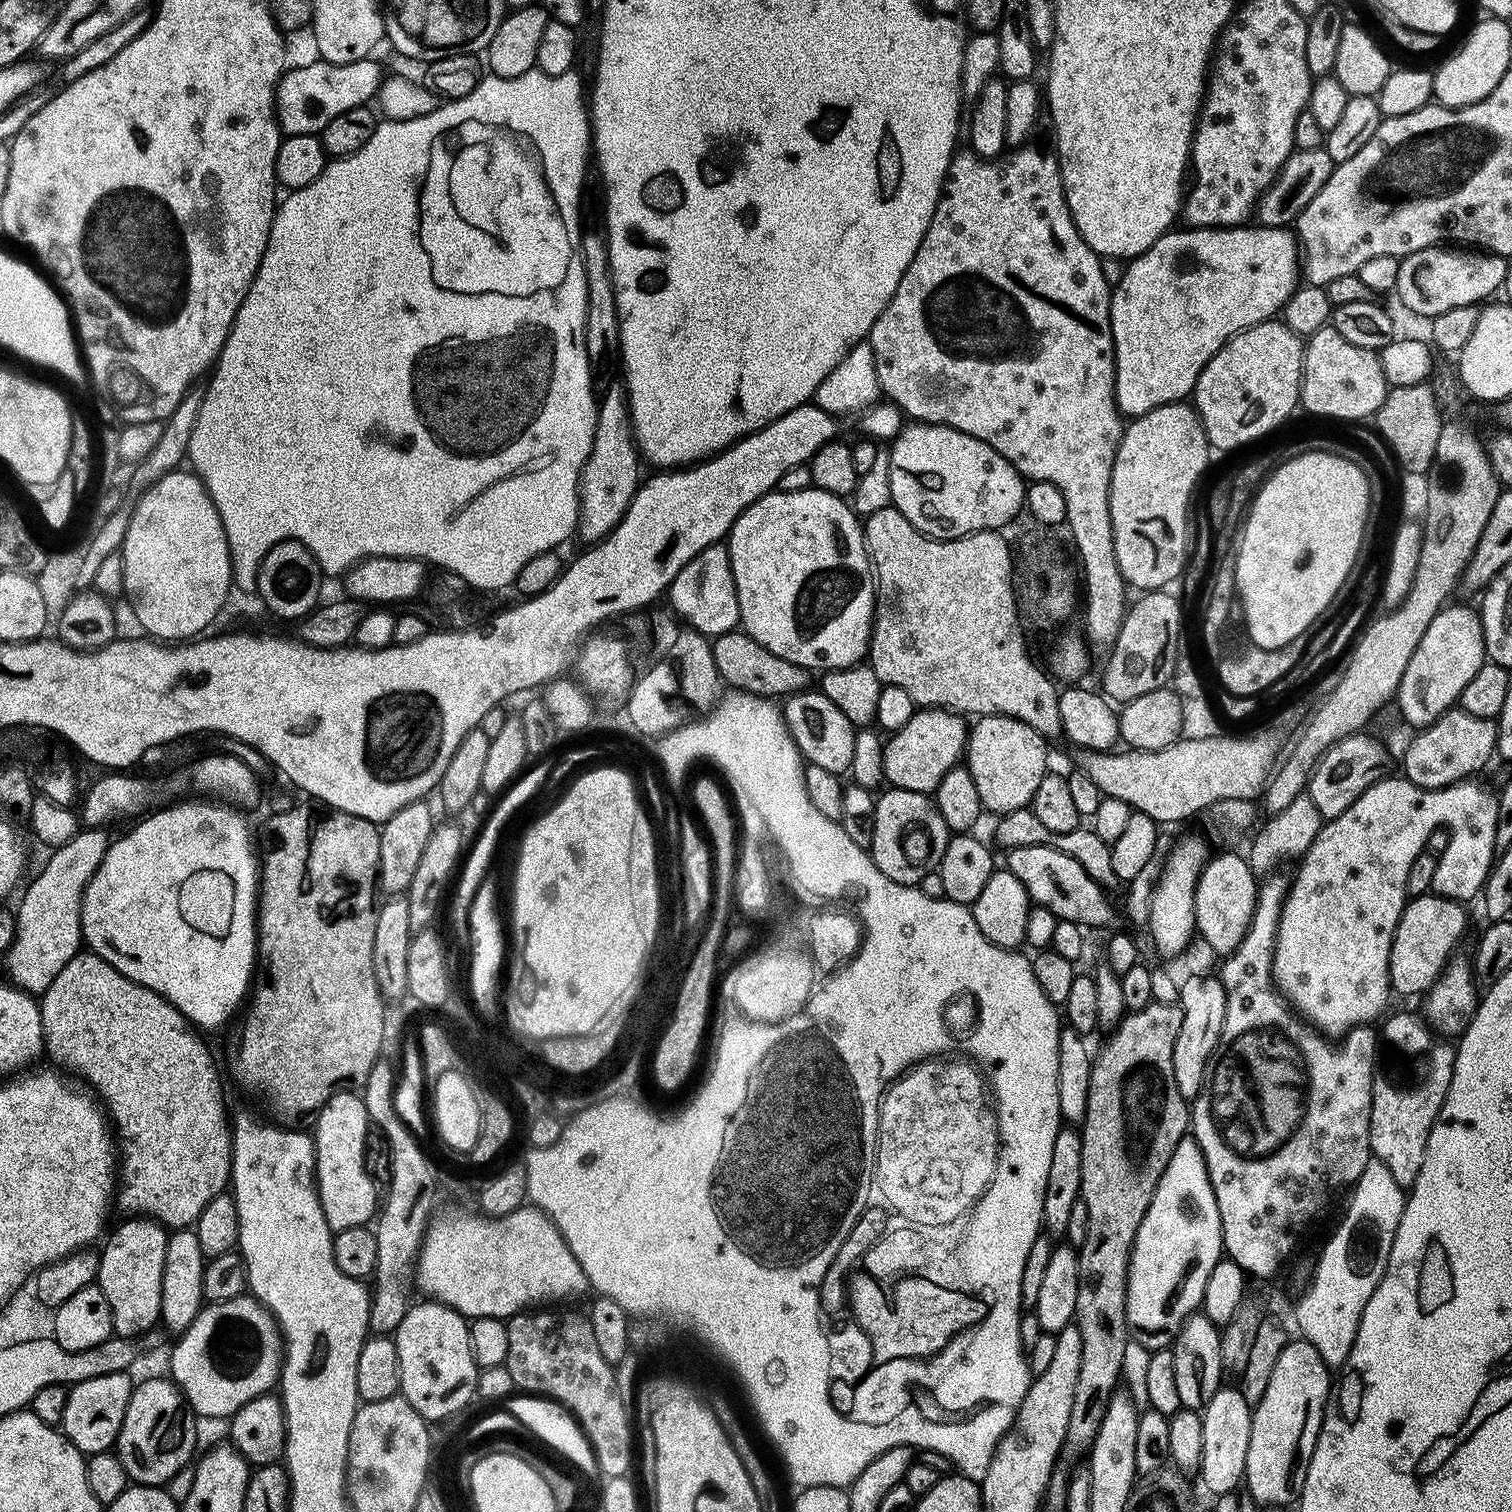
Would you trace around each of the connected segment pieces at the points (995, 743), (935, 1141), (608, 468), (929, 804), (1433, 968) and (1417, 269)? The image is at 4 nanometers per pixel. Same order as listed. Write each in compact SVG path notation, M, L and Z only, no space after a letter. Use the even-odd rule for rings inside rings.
M979 717L968 733L966 767L978 786L981 805L995 814L1029 807L1042 778L1050 771L1048 744L1049 741L1040 736L1038 730L1018 718Z
M929 1058L912 1065L903 1076L897 1076L889 1083L880 1101L880 1126L881 1137L877 1140L879 1163L876 1167L881 1182L881 1197L883 1203L889 1209L906 1218L918 1222L921 1226L930 1226L934 1230L940 1230L943 1224L952 1224L959 1216L967 1217L976 1207L977 1200L996 1179L996 1159L1000 1153L1000 1128L996 1125L996 1110L990 1103L990 1092L986 1087L986 1076L971 1059L948 1060L952 1058Z
M609 383L598 400L594 442L580 472L580 517L576 532L585 540L585 545L599 544L622 522L642 483L640 464L642 457L632 435L632 419L628 413L628 394L623 383Z
M889 787L887 791L881 791L876 801L874 842L870 849L870 855L873 862L877 864L877 868L882 870L887 878L902 884L919 885L920 880L924 879L926 874L939 869L940 859L942 854L946 854L946 846L950 839L948 827L931 795L894 787Z
M1427 894L1411 897L1394 934L1388 959L1388 979L1393 993L1416 996L1428 992L1444 974L1444 967L1453 959L1456 947L1468 928L1468 912L1459 900Z
M1452 246L1423 248L1401 259L1394 292L1400 295L1401 302L1410 311L1431 318L1442 314L1442 310L1454 310L1454 306L1479 305L1492 298L1487 296L1495 292L1497 295L1503 289L1509 266L1505 257L1494 256L1483 250L1457 250Z

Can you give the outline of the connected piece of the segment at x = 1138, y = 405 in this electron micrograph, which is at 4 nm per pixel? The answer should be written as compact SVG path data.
M1248 227L1169 230L1125 267L1121 281L1112 288L1116 405L1125 417L1145 416L1158 406L1191 397L1200 372L1220 347L1242 330L1273 319L1296 291L1302 260L1295 235L1287 227Z

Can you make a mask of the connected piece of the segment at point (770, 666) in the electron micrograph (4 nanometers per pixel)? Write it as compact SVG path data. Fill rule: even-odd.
M733 630L715 637L711 641L714 654L714 666L721 681L738 692L749 692L750 695L767 698L787 698L797 692L806 692L813 687L814 676L811 671L786 658L778 658L766 646L758 643L753 636L743 630Z

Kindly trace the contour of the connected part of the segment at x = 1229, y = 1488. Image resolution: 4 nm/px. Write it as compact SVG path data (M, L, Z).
M1221 1386L1202 1410L1202 1458L1198 1477L1212 1498L1236 1492L1244 1484L1246 1450L1250 1450L1253 1405L1246 1402L1239 1387Z

